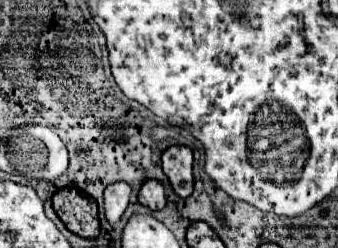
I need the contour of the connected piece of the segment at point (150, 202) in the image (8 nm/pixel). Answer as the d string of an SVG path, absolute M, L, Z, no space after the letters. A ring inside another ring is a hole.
M148 179L140 193L138 193L138 201L148 207L148 209L164 209L166 205L166 195L164 195L164 189L162 189L162 183L156 181L156 179Z

